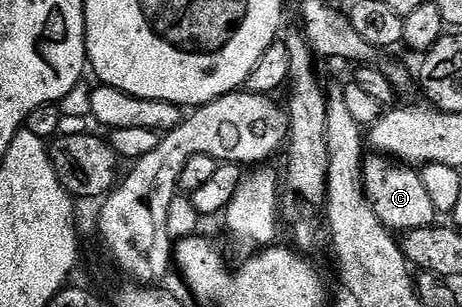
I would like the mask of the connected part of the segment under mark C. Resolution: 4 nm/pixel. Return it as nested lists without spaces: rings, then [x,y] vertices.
[[[369,155],[366,156],[361,168],[361,177],[365,180],[365,194],[375,211],[375,215],[379,215],[383,227],[387,227],[390,233],[400,235],[407,231],[425,229],[438,220],[439,215],[431,203],[431,198],[427,196],[426,189],[423,188],[423,179],[416,168],[405,163],[398,163],[384,155]]]

